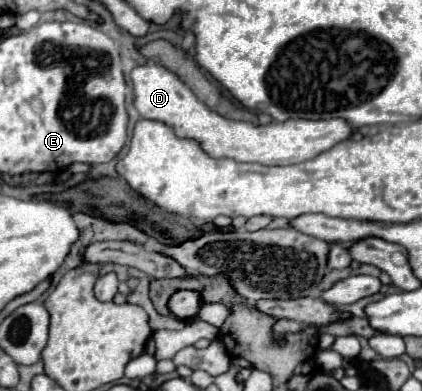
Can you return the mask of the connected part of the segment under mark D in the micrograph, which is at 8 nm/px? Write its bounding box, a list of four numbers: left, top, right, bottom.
[131,62,353,166]

